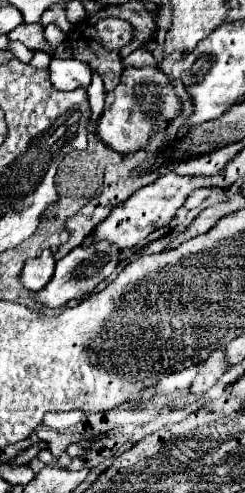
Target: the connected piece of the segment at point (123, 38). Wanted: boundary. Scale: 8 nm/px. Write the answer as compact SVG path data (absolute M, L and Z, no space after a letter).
M102 18L96 24L90 24L88 20L82 20L82 22L74 24L74 28L70 30L70 34L66 38L68 48L72 50L72 56L76 60L80 60L80 62L86 62L94 72L100 74L106 92L114 90L118 86L118 82L120 82L120 74L124 70L120 50L134 38L132 30L134 28L130 26L130 22L120 20L120 18Z

